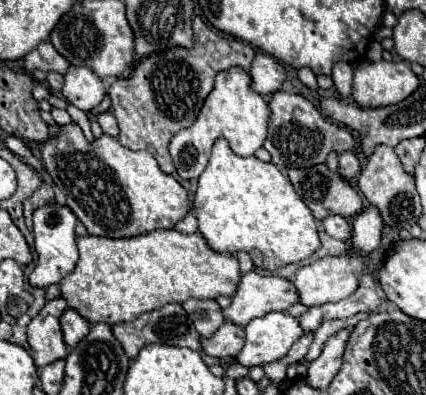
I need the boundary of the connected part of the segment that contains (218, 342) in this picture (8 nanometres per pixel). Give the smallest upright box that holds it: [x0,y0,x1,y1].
[202,322,244,358]

